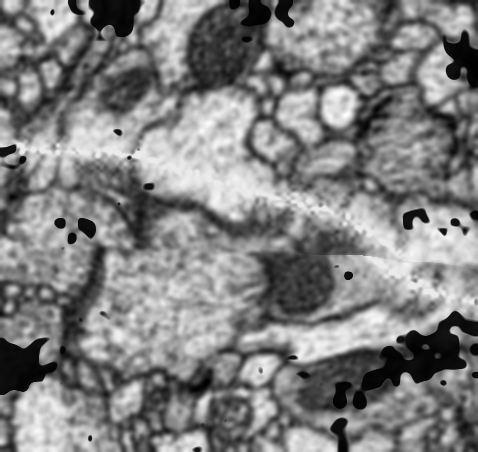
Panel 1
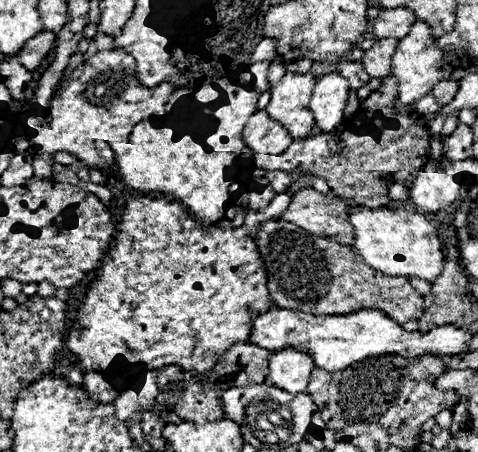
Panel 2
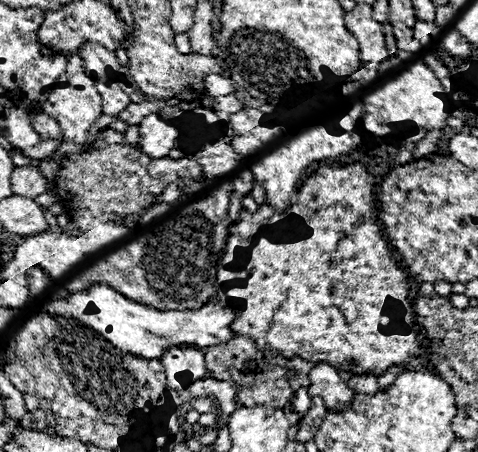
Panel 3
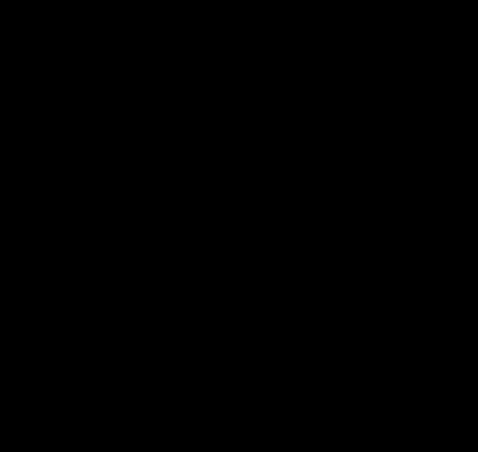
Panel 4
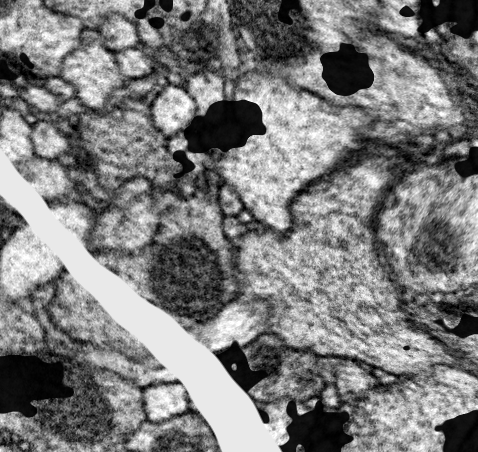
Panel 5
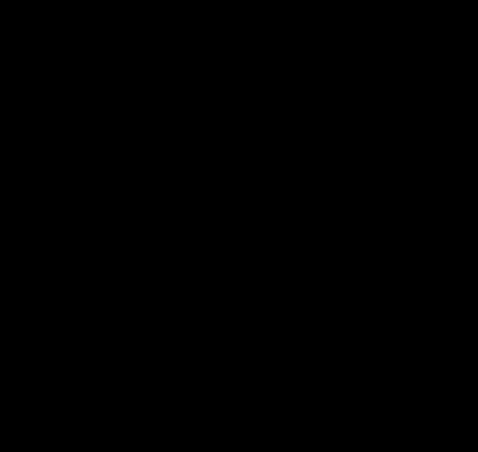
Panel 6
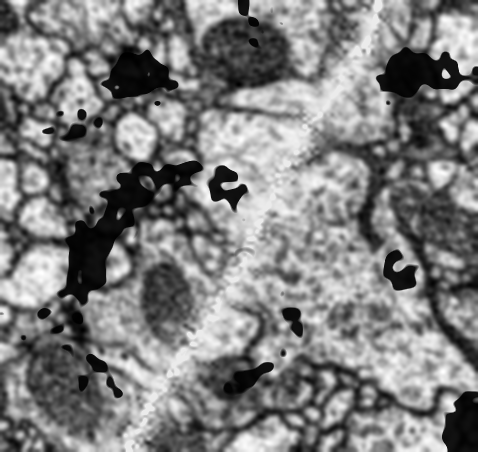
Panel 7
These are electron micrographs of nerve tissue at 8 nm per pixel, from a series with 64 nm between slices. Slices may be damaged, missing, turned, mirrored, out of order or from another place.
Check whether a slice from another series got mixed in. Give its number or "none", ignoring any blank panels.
none

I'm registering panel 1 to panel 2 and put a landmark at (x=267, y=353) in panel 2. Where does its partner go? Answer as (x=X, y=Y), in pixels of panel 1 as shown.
(x=240, y=359)

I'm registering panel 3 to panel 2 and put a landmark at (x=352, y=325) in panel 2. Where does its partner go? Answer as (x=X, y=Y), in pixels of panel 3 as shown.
(x=119, y=308)

